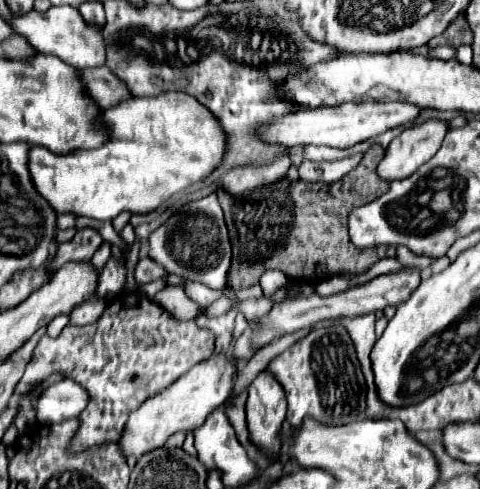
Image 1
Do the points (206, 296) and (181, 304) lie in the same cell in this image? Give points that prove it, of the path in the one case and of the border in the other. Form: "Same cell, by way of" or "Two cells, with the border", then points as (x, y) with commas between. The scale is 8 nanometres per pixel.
Two cells, with the border (183, 287), (186, 295), (194, 303), (200, 305), (200, 313), (196, 315), (195, 320)

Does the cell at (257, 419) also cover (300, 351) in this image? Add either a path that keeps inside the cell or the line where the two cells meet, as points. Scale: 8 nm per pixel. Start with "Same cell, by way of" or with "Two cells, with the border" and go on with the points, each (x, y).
Two cells, with the border (264, 370), (268, 373), (271, 373), (279, 382), (281, 382), (281, 388), (284, 388), (285, 400), (287, 401), (286, 420)

